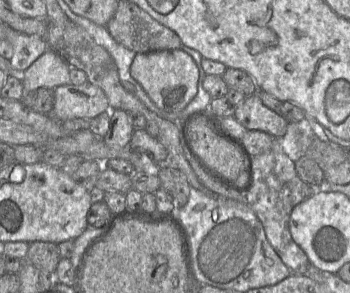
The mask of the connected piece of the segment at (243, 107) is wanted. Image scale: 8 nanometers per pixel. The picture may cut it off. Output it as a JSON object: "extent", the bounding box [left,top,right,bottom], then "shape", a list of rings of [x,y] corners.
{"extent":[233,93,288,139],"shape":[[[257,93],[235,106],[233,117],[247,130],[264,131],[275,139],[283,139],[287,134],[288,121],[264,105]]]}

